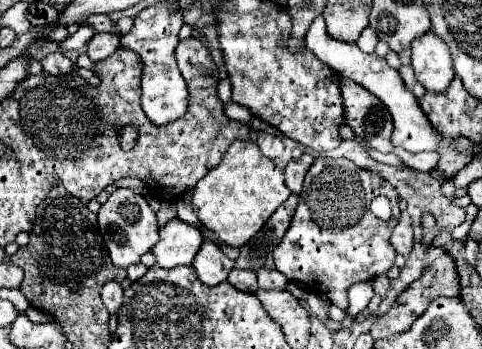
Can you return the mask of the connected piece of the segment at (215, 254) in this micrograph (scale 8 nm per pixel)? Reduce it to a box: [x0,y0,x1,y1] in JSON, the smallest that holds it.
[192,241,234,287]

